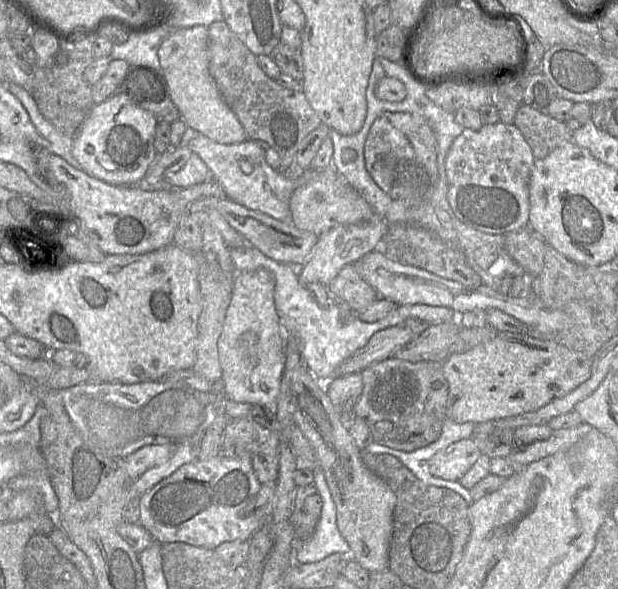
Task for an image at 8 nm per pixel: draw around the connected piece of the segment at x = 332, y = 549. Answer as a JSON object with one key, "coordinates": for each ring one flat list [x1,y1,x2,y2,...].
{"coordinates":[[321,469,313,474,313,484,323,501,322,511,313,534,295,550,295,564,315,563,334,553,350,554,350,546,337,527,336,507,325,475]]}

